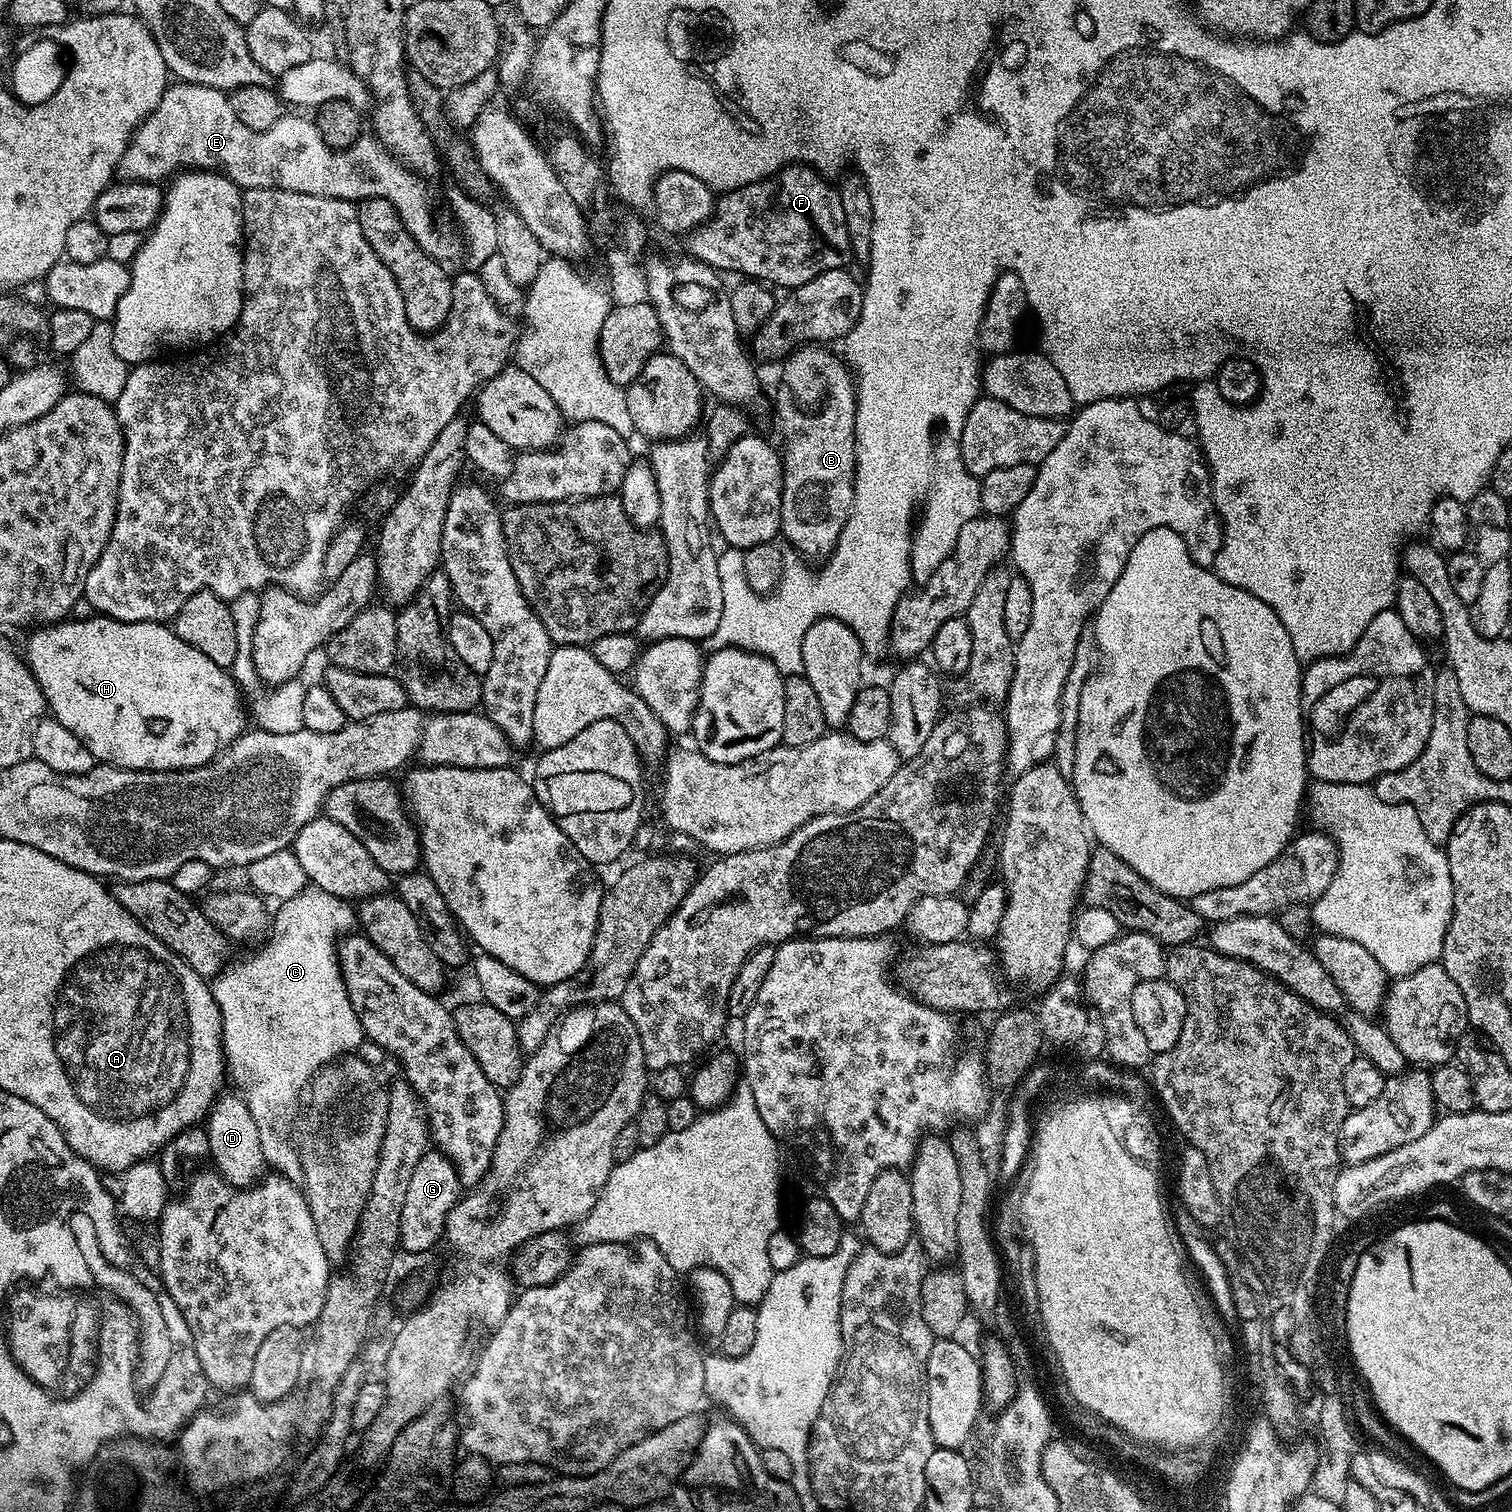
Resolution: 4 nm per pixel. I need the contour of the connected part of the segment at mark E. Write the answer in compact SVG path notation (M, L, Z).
M203 82L185 84L173 83L164 89L162 98L155 109L132 133L132 141L128 143L128 149L122 154L118 172L124 180L138 180L141 182L160 182L163 176L171 177L181 170L211 170L228 176L240 189L268 188L268 182L272 182L270 176L270 164L274 166L272 152L274 152L274 138L280 136L280 120L270 126L270 130L255 132L250 130L243 122L238 122L234 110L230 110L230 102L227 95L221 89L211 88Z

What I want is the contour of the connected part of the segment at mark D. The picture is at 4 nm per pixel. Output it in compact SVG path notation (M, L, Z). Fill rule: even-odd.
M225 1091L212 1101L206 1117L206 1129L209 1138L207 1155L212 1158L215 1171L219 1172L228 1184L236 1188L251 1188L265 1175L266 1158L262 1154L262 1142L258 1134L258 1126L254 1122L254 1114L250 1114L248 1103L243 1095L235 1091Z

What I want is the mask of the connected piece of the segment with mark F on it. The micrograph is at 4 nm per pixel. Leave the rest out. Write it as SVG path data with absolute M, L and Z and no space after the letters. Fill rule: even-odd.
M789 164L786 168L781 168L776 173L774 178L766 180L759 180L753 184L747 184L741 188L735 188L733 192L725 192L717 199L716 208L712 212L712 218L707 224L701 224L700 227L694 231L687 233L686 240L688 240L687 255L693 260L698 260L702 264L708 264L711 268L715 268L721 274L729 274L728 272L741 272L741 277L751 278L753 281L761 281L768 286L775 286L777 284L780 288L788 288L784 290L794 290L798 286L802 286L806 282L810 282L810 278L818 278L818 274L822 274L826 270L834 270L835 268L842 268L853 259L853 252L851 248L850 234L847 233L846 214L842 210L842 198L839 191L835 187L832 188L828 184L829 181L825 179L821 173L817 172L815 168L807 164Z

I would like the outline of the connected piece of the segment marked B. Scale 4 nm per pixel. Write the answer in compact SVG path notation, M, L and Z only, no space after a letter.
M806 344L795 349L781 365L782 372L776 392L776 416L780 424L780 430L784 438L782 447L781 464L783 466L783 492L782 492L782 514L780 515L780 530L783 539L787 539L803 557L807 559L825 559L831 555L836 548L837 540L848 521L849 512L853 504L853 482L856 479L856 392L855 381L845 361L836 353L824 349L820 344Z

